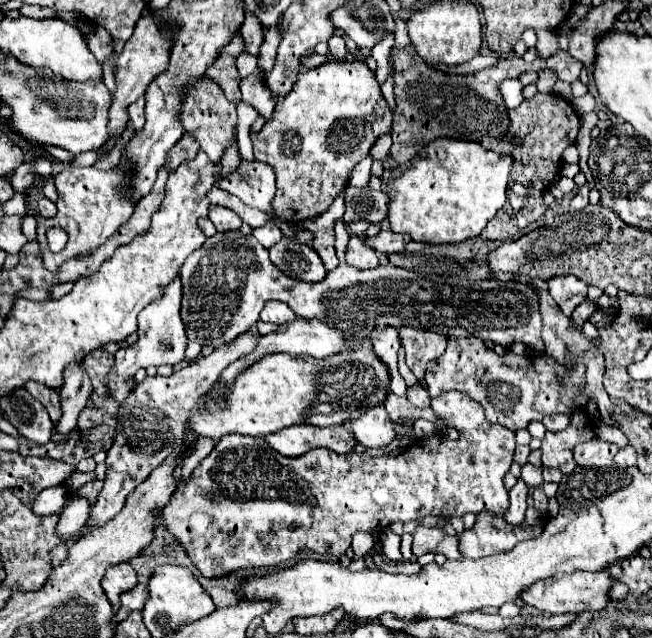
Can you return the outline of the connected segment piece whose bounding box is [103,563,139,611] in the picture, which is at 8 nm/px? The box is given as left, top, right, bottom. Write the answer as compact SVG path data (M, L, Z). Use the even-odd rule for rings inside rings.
M117 563L117 565L111 565L107 569L107 573L103 577L103 589L107 593L107 599L113 605L113 611L117 611L117 607L121 607L119 595L123 591L133 589L137 583L139 583L137 573L129 563Z

